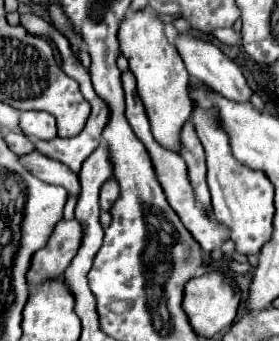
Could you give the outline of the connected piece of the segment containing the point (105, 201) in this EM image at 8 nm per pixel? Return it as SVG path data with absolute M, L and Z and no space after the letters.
M111 177L111 179L105 181L105 185L101 187L101 197L99 197L103 211L109 211L109 209L113 207L113 203L115 203L117 197L119 197L119 191L121 191L121 189L119 189L119 183L117 183L115 177Z

